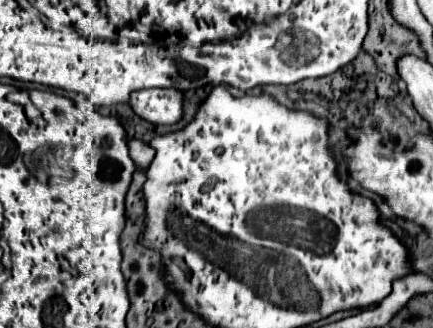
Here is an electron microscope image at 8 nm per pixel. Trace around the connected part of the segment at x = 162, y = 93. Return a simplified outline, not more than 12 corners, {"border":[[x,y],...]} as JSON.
{"border":[[142,89],[130,105],[154,125],[184,117],[184,93]]}

